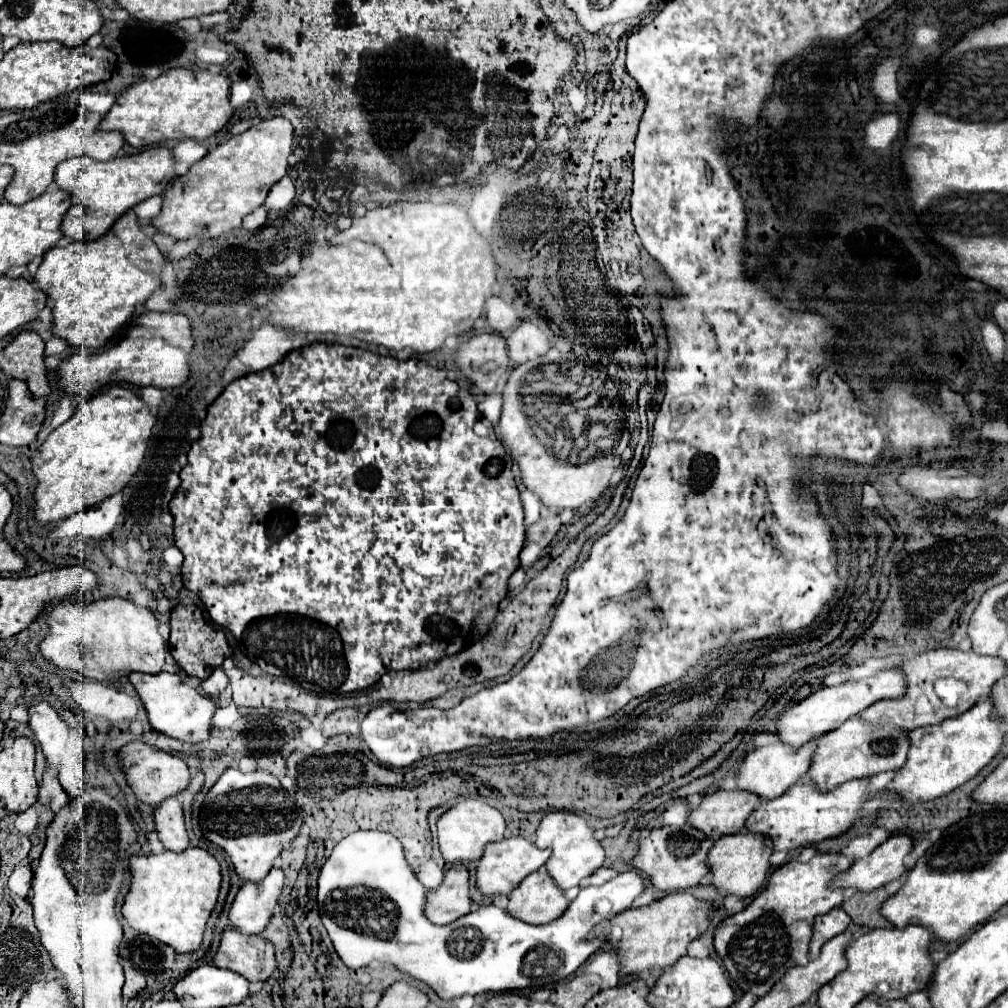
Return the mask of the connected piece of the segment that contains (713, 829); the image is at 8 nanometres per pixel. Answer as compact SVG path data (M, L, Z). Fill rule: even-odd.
M718 789L704 795L700 807L690 813L688 821L702 833L718 839L722 835L746 831L746 819L760 803L762 799L754 793Z

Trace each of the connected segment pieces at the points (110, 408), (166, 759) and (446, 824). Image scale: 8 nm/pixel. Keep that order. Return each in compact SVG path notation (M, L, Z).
M112 385L108 391L98 393L96 397L82 403L76 409L72 419L68 419L64 425L60 425L58 429L54 429L48 435L44 445L38 449L38 455L32 459L32 471L38 479L36 519L42 523L54 523L54 521L70 517L78 511L90 509L92 505L122 491L128 485L130 477L142 465L154 425L156 425L156 415L152 413L152 409L142 401L140 395L136 395L128 387Z
M134 741L134 743L128 743L122 747L120 765L122 765L128 785L134 789L136 797L150 807L156 807L156 803L162 803L164 799L182 793L190 785L190 771L188 771L188 765L184 763L184 759L180 759L168 751L160 751L152 745L140 743L140 741Z
M466 799L466 801L460 801L458 805L454 805L452 809L448 809L438 819L438 845L440 845L442 857L446 863L478 861L480 855L484 855L484 847L488 843L504 839L504 831L506 831L506 823L498 809L494 809L482 801Z

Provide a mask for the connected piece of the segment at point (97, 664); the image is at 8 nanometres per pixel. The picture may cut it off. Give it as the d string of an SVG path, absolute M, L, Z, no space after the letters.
M110 597L96 603L58 603L48 611L50 635L40 643L42 655L62 669L72 669L90 681L116 681L134 671L140 673L160 673L166 665L166 641L158 633L156 617L150 609L138 607L128 599Z

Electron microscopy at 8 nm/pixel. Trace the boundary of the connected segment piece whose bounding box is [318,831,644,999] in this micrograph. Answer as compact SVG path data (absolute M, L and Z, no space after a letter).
M354 831L354 833L350 833L348 837L344 837L344 839L334 847L332 855L326 859L324 867L320 869L320 877L318 877L318 907L320 907L322 923L324 923L328 935L330 935L330 939L332 939L332 943L334 943L334 949L336 949L336 953L340 955L340 959L342 959L348 967L358 969L358 967L366 967L366 965L370 965L372 961L378 961L378 959L380 959L380 961L384 961L384 963L396 965L396 967L398 967L400 971L404 971L404 973L408 973L408 975L412 975L412 977L416 977L416 979L428 983L442 999L452 999L452 997L456 997L456 995L466 995L466 993L468 993L468 995L478 995L478 993L488 993L488 991L498 993L498 991L512 991L512 989L526 989L526 987L546 987L546 985L552 985L552 983L558 983L558 981L570 977L578 967L584 965L584 961L586 961L594 951L598 951L598 949L606 943L604 937L594 937L594 939L590 939L588 935L592 933L592 929L594 929L596 925L600 925L604 919L612 919L612 917L616 917L618 913L630 909L632 903L634 903L634 899L636 899L642 891L644 891L644 879L640 877L638 871L632 869L632 871L618 873L612 881L608 881L608 883L604 883L604 885L600 885L600 887L584 887L584 889L578 893L578 897L570 903L568 911L566 911L560 919L550 921L550 923L546 923L546 925L530 925L530 923L524 923L524 921L520 921L518 917L510 915L506 909L500 909L500 907L496 907L496 905L482 905L482 907L478 907L476 911L472 911L470 915L460 917L458 921L454 921L454 923L450 923L450 925L434 925L434 923L430 923L430 919L426 919L426 915L424 915L424 903L426 903L426 893L428 893L428 891L426 891L426 887L418 881L418 877L412 873L412 869L408 867L408 861L406 861L406 857L404 857L404 847L402 847L402 843L400 843L392 833L384 833L384 831Z

